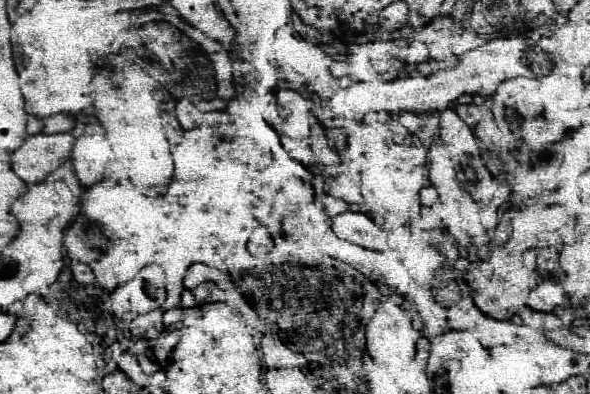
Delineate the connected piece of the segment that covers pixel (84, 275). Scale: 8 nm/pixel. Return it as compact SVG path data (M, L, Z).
M70 261L70 275L72 275L78 283L90 283L90 281L94 279L92 271L90 271L84 263L80 263L80 261Z

